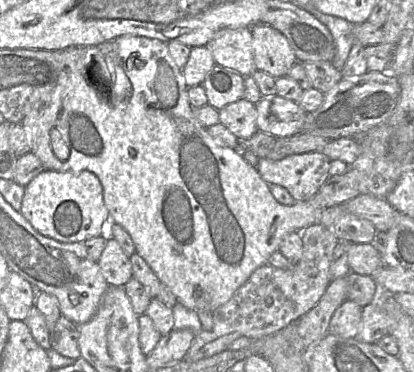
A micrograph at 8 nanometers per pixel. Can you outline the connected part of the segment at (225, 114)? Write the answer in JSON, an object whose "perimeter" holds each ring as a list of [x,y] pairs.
{"perimeter":[[[243,97],[218,112],[220,123],[238,140],[246,140],[258,131],[256,106]]]}

